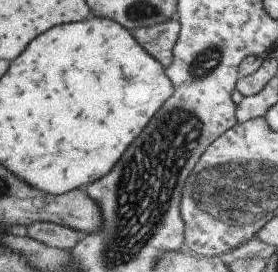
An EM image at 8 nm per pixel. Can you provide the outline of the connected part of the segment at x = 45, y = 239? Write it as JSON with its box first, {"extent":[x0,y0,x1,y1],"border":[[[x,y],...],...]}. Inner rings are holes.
{"extent":[27,220,86,253],"border":[[[37,220],[35,224],[27,227],[27,231],[31,238],[68,253],[86,237],[79,229],[46,220]]]}

